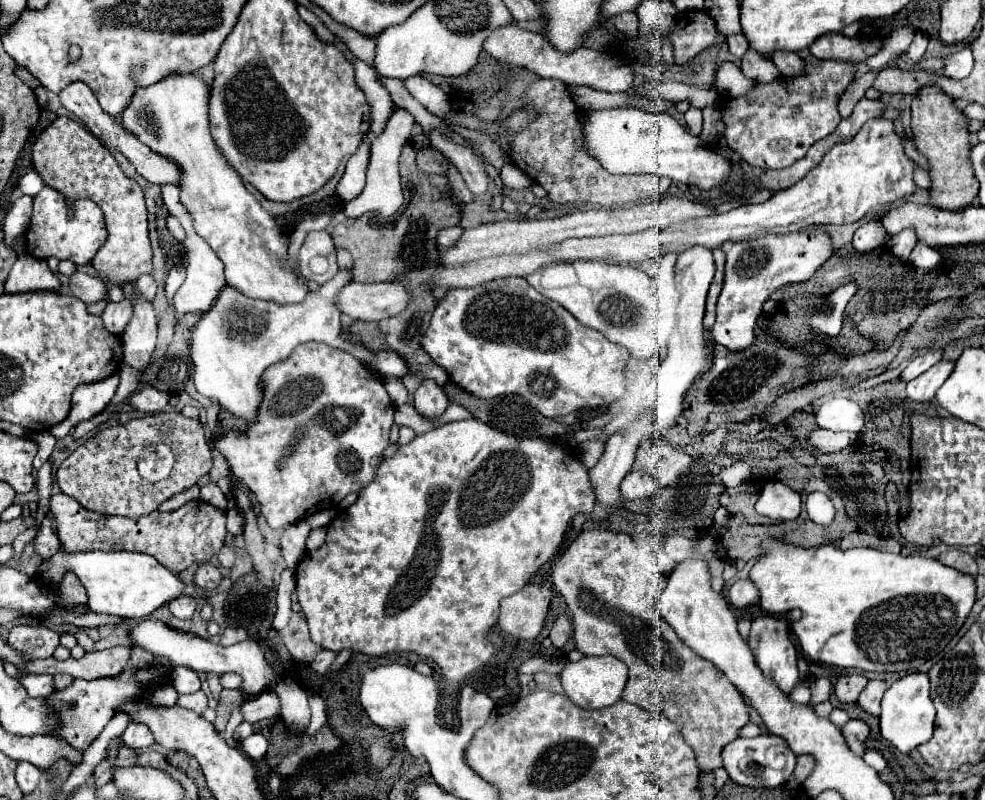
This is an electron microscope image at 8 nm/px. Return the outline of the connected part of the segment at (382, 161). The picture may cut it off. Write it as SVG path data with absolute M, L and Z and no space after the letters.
M397 109L387 127L385 127L385 133L373 141L371 145L371 161L369 161L369 171L367 171L367 185L363 189L363 193L359 197L355 197L353 201L345 203L345 215L347 217L361 217L363 213L367 211L377 211L379 215L383 217L389 217L393 213L399 211L399 207L403 205L403 191L401 191L401 183L399 183L399 169L397 169L397 163L399 163L399 153L401 153L401 147L409 141L409 135L411 135L411 129L415 125L415 119L409 111L405 109Z

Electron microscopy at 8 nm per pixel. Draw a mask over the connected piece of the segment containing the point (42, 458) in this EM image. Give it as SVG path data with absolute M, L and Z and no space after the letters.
M43 431L43 433L33 433L29 439L31 439L33 443L37 443L37 447L39 447L39 451L37 451L37 455L35 455L35 461L33 461L33 467L39 469L39 467L49 459L49 455L51 455L51 451L53 451L57 439L55 439L53 435L49 435L47 431Z

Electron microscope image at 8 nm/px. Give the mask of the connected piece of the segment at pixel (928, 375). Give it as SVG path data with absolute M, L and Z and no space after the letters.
M941 361L933 365L929 371L921 373L917 379L907 383L907 397L911 401L931 401L935 397L937 387L945 383L945 379L953 371L953 361Z

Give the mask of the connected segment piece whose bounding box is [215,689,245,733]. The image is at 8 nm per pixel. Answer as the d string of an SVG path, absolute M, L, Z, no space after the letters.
M223 689L221 691L221 699L219 699L219 705L217 705L217 719L215 719L215 727L219 733L225 731L225 725L231 717L231 711L235 707L239 707L243 703L243 693L241 691L233 691L233 689Z

